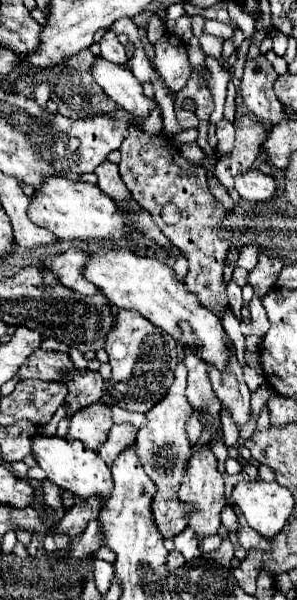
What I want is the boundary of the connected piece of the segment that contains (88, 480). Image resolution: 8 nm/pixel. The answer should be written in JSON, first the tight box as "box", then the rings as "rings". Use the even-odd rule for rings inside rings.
{"box":[31,431,113,501],"rings":[[[35,431],[31,435],[31,449],[37,465],[47,473],[47,479],[51,479],[57,487],[65,487],[81,499],[87,499],[91,495],[101,495],[105,501],[109,497],[109,491],[113,489],[109,467],[101,457],[97,457],[95,451],[87,449],[81,441],[69,443],[57,435],[45,435],[41,431]]]}

